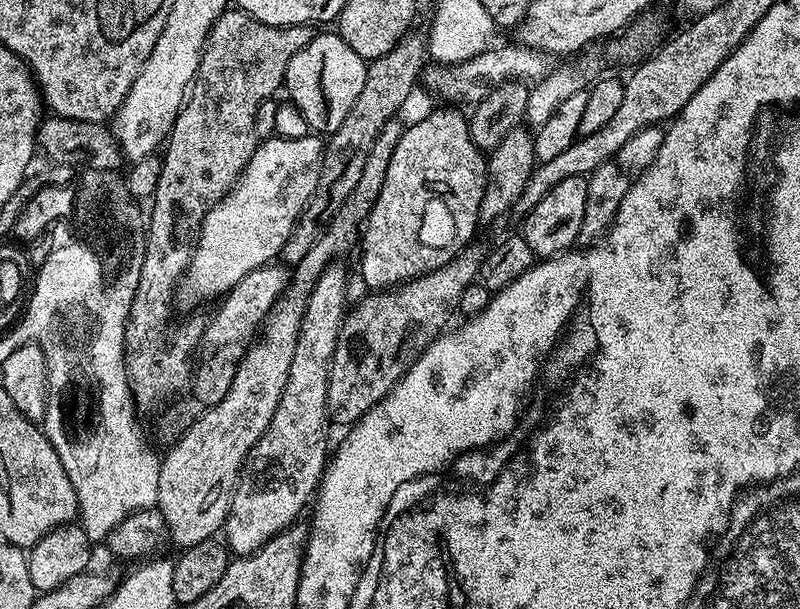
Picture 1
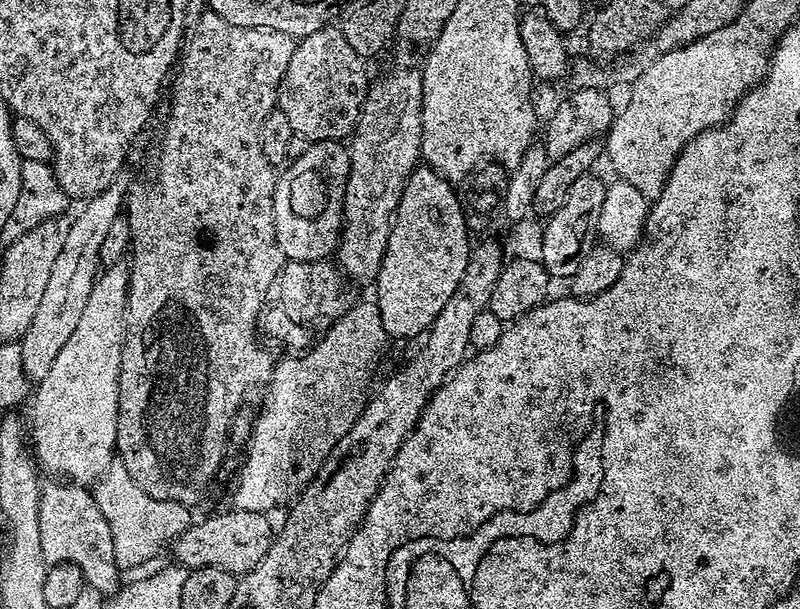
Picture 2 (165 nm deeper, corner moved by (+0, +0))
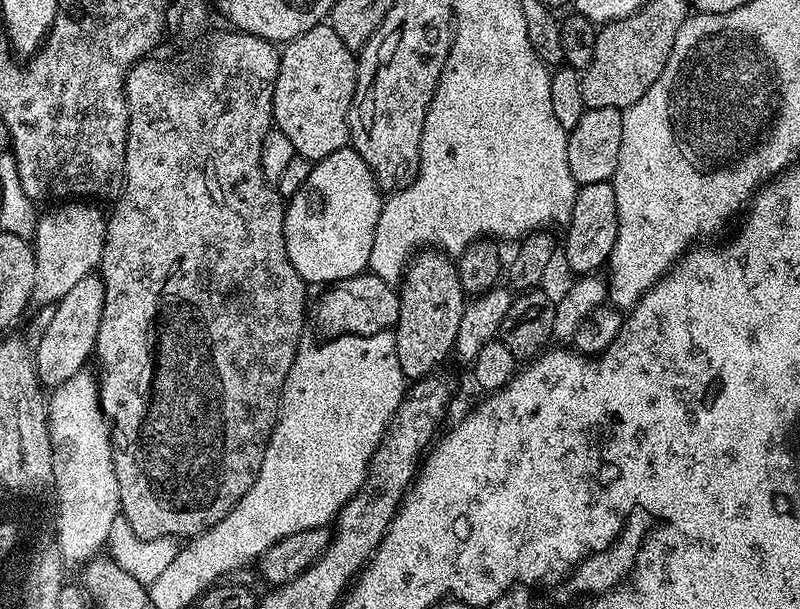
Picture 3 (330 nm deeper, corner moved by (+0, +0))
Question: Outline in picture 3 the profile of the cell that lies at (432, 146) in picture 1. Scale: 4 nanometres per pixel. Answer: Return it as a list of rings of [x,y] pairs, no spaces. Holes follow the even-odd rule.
[[[422,252],[413,257],[398,284],[400,309],[394,329],[394,343],[399,371],[409,381],[433,371],[435,364],[443,362],[456,347],[458,322],[462,322],[462,310],[466,295],[459,284],[457,265],[440,252]]]

